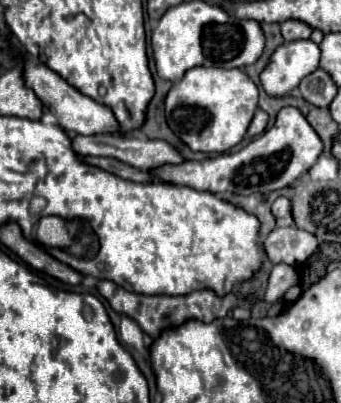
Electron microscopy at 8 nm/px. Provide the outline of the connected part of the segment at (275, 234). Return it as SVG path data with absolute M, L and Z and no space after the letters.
M277 226L265 238L265 250L273 264L301 264L317 250L317 238L295 226Z

